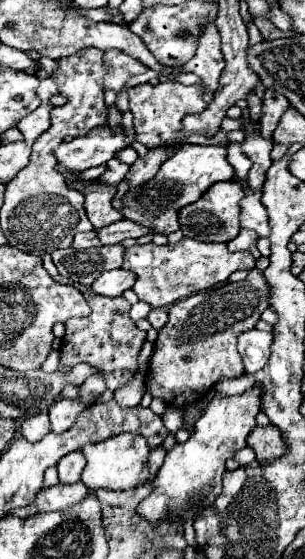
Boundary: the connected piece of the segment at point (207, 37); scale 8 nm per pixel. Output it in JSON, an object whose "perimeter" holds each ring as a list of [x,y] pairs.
{"perimeter":[[[214,22],[202,30],[202,38],[198,40],[198,50],[196,56],[184,64],[186,70],[198,74],[204,82],[206,88],[216,90],[220,74],[224,70],[224,58],[220,50],[220,38],[218,38],[218,28]]]}

